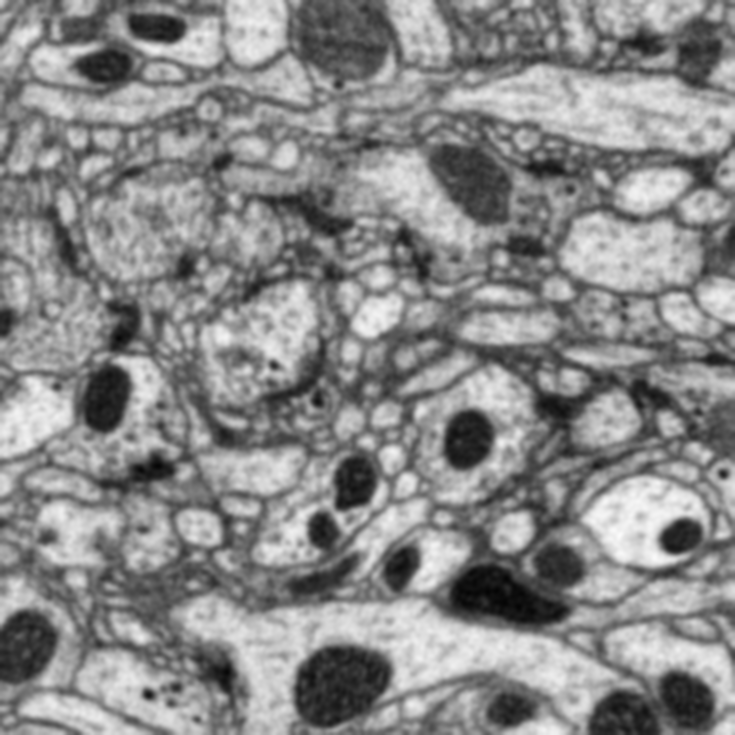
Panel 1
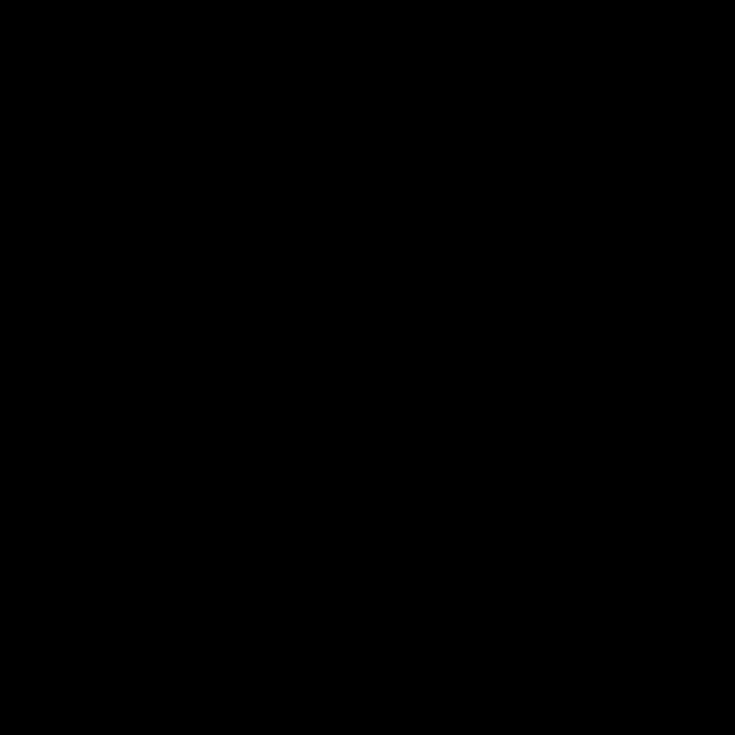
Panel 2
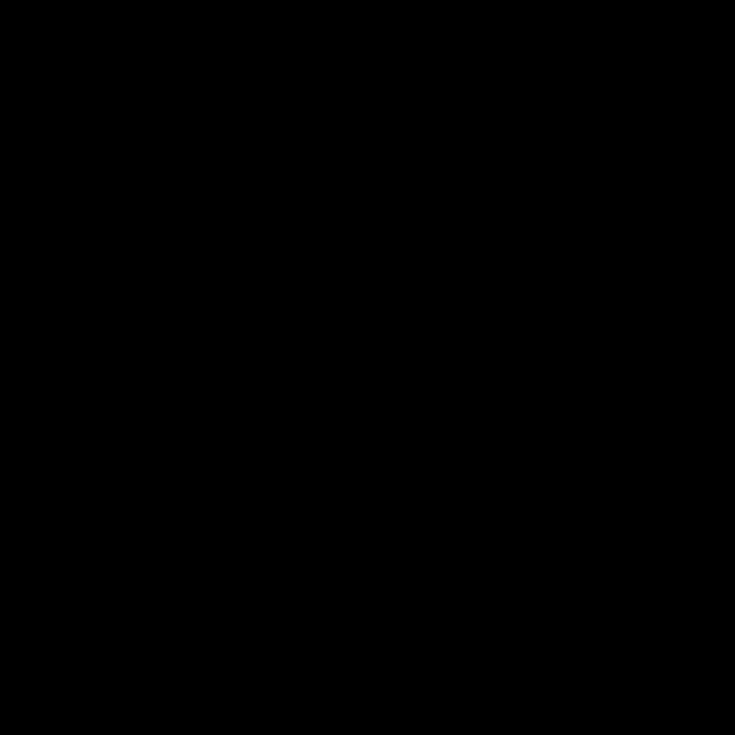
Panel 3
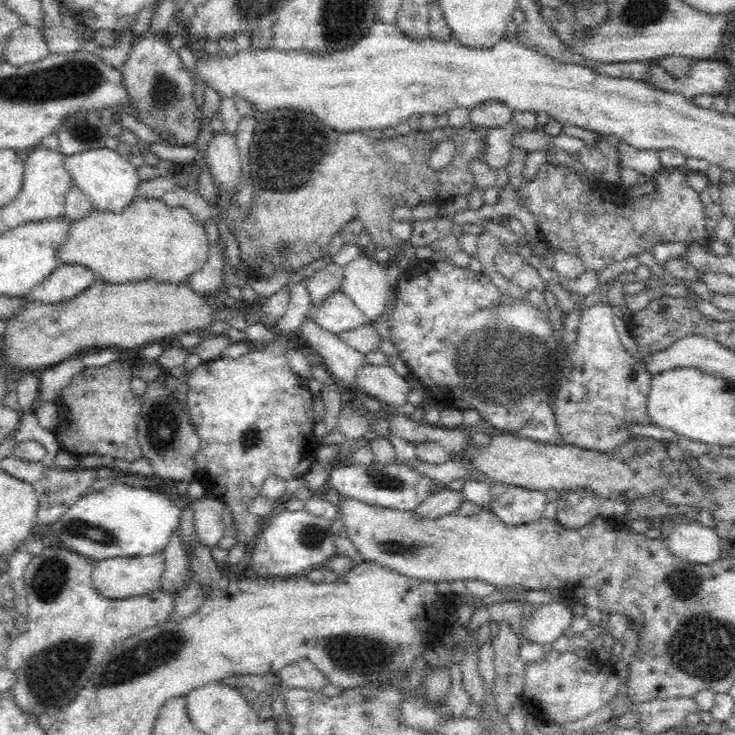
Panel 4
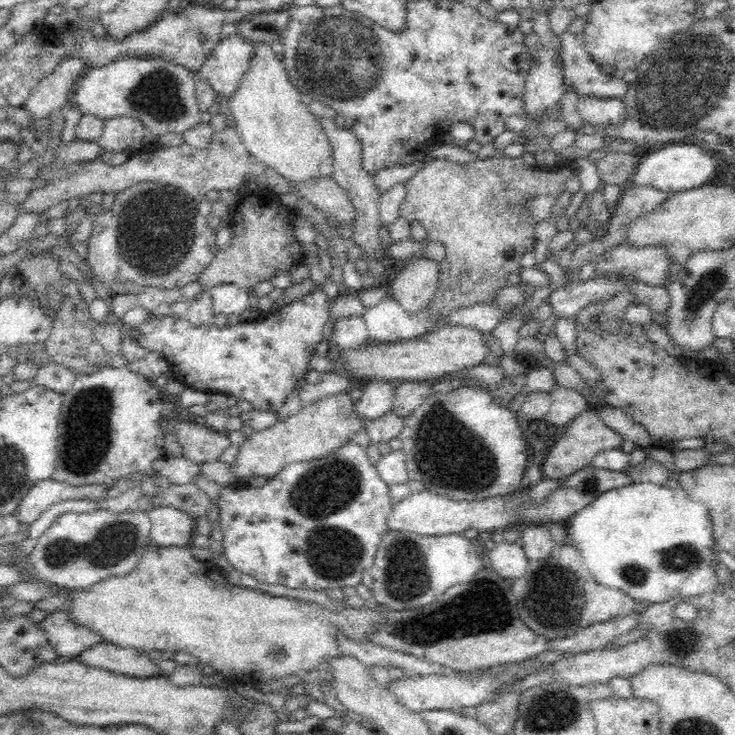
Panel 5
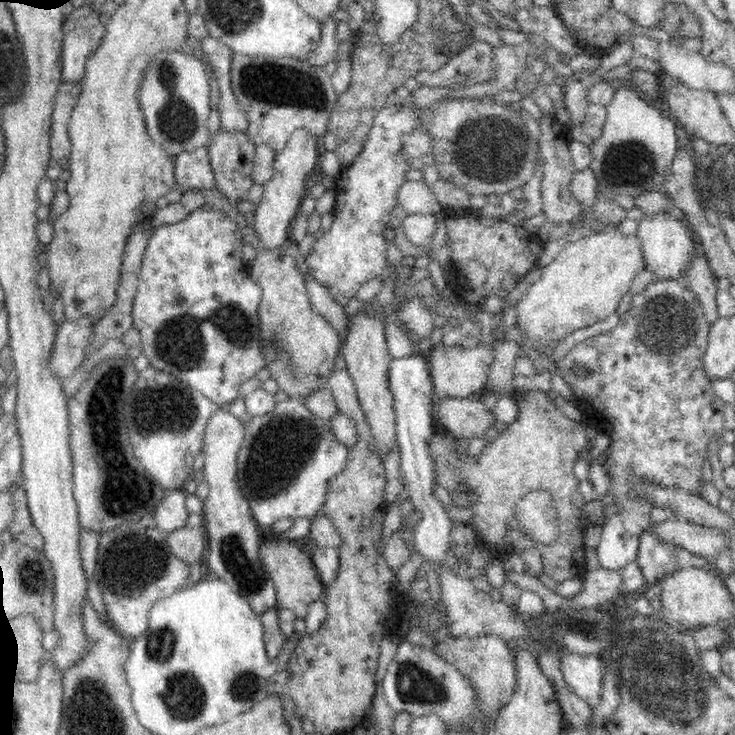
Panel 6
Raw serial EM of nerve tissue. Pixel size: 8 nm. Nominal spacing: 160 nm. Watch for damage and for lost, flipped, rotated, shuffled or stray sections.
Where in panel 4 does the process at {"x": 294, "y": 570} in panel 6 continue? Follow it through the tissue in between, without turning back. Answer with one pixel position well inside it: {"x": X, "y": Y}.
{"x": 96, "y": 412}

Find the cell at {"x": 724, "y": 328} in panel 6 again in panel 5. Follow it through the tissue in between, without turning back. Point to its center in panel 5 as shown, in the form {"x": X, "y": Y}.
{"x": 372, "y": 0}

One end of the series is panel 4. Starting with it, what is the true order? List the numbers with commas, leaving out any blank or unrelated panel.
4, 1, 5, 6

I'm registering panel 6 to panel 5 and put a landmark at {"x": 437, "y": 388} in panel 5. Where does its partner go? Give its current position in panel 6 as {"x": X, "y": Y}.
{"x": 349, "y": 439}

